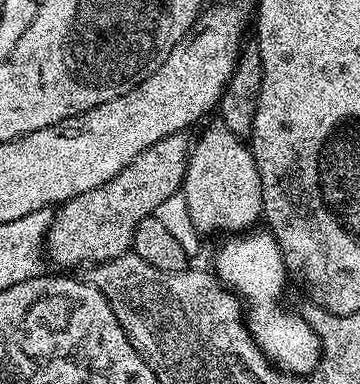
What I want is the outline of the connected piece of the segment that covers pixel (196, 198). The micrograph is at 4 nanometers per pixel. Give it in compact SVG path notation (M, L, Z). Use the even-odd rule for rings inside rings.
M224 125L208 126L201 132L190 146L188 167L184 173L182 193L185 196L187 211L190 212L194 228L200 236L212 234L215 230L224 232L248 232L257 221L261 221L264 205L262 204L262 180L258 176L256 161L249 143L243 138L234 136Z

